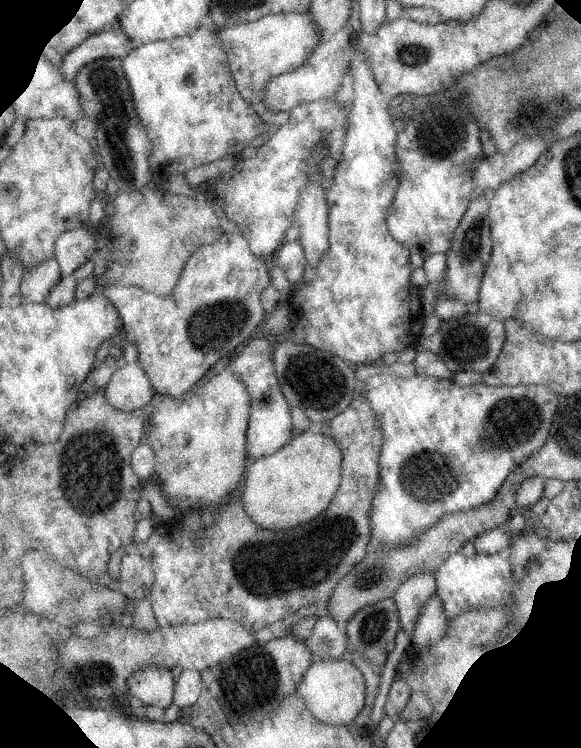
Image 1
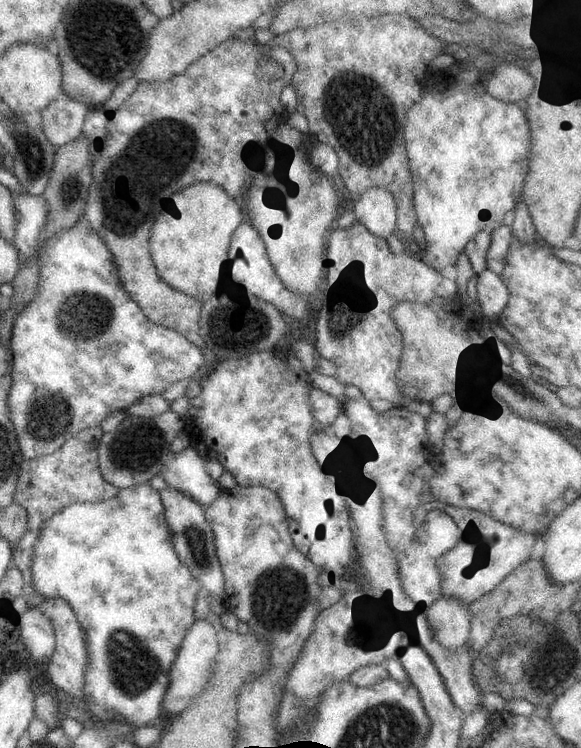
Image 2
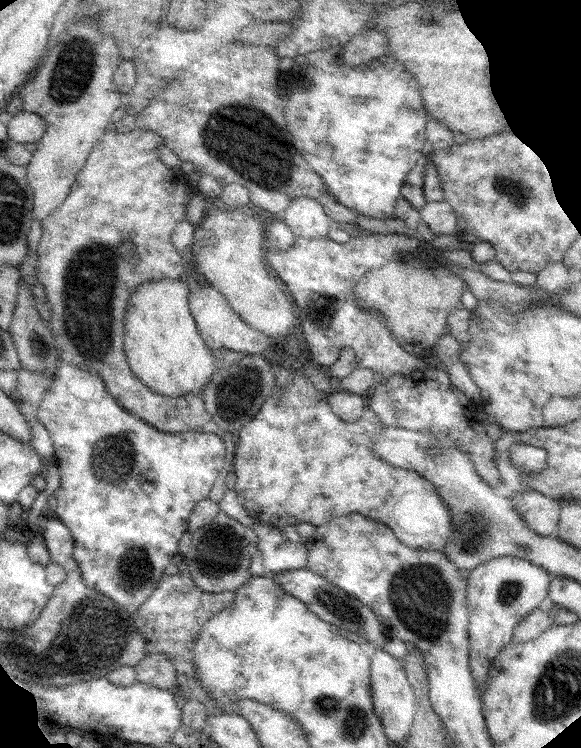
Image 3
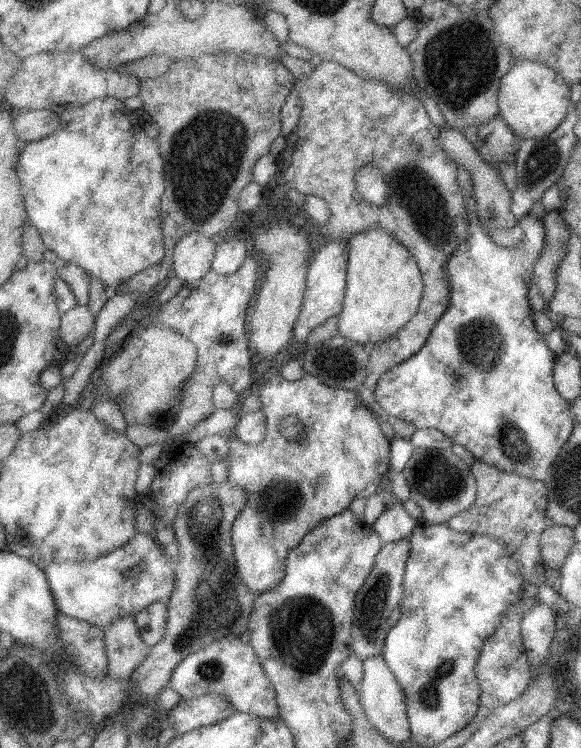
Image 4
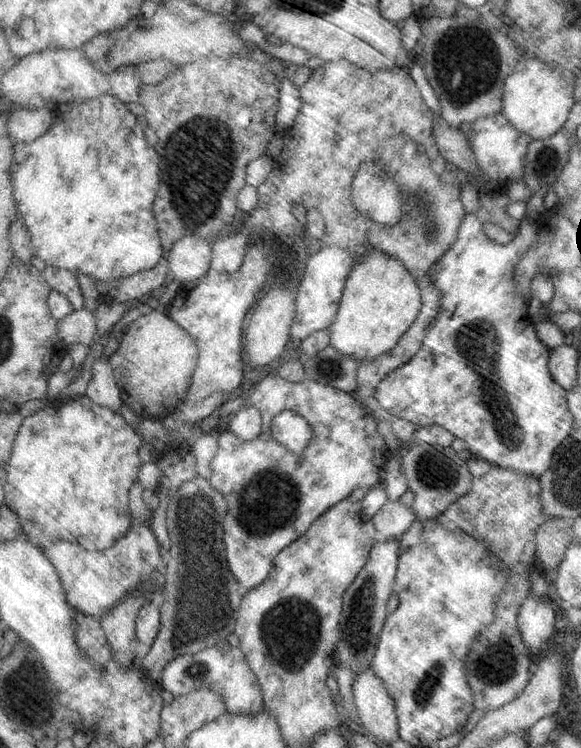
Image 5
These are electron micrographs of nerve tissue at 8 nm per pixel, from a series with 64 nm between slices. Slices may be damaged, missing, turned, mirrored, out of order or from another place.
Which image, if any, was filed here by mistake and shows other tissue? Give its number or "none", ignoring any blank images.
none

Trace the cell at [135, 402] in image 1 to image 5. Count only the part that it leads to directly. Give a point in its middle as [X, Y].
[194, 259]

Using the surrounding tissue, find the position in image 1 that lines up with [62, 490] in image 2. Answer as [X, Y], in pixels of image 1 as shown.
[545, 351]

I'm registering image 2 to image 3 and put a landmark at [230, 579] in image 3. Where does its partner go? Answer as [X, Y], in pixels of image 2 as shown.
[130, 479]

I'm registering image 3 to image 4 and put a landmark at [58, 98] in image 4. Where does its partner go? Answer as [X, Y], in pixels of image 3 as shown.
[340, 31]

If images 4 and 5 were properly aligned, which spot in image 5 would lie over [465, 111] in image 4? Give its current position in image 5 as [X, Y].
[470, 114]

